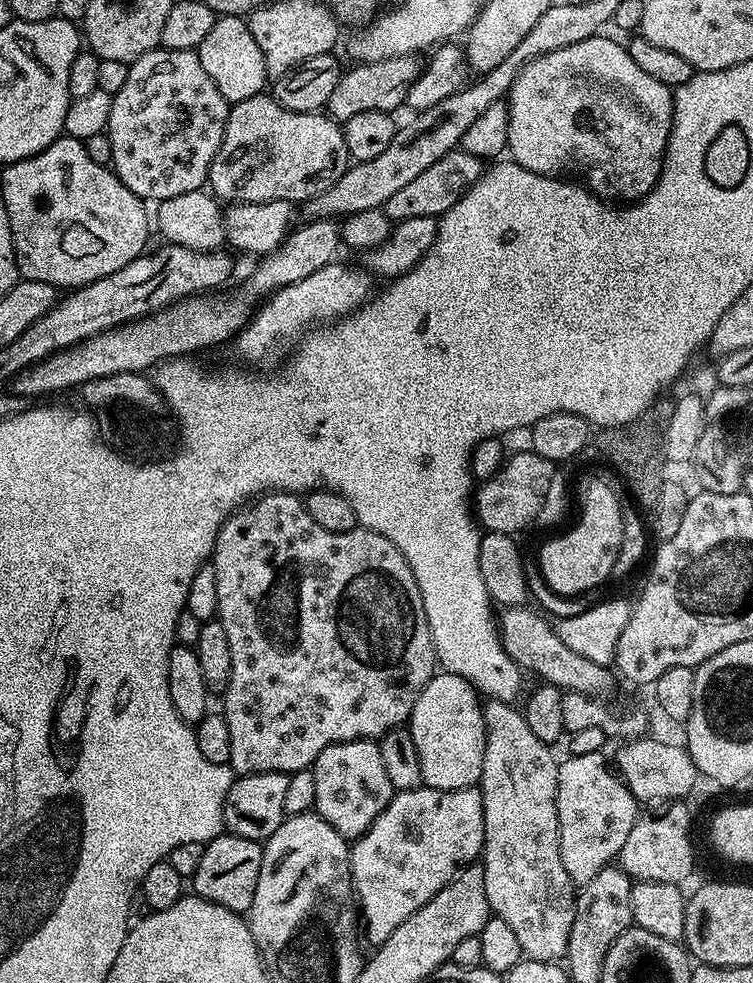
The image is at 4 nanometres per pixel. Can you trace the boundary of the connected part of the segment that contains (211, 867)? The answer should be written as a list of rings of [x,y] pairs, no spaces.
[[[221,834],[204,845],[202,862],[190,878],[190,888],[195,895],[226,906],[226,910],[247,914],[254,902],[254,890],[258,890],[258,870],[262,870],[263,847],[255,840]]]

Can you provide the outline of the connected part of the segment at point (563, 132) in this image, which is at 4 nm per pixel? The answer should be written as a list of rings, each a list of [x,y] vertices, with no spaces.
[[[608,34],[591,36],[586,38],[586,42],[574,42],[574,46],[562,46],[562,50],[554,50],[550,54],[542,54],[538,58],[534,58],[514,78],[512,88],[506,97],[508,105],[507,155],[510,157],[511,163],[543,176],[564,174],[560,172],[581,172],[582,175],[588,176],[587,191],[589,193],[601,198],[611,198],[616,202],[635,202],[656,185],[662,174],[666,146],[672,133],[673,95],[673,89],[666,87],[662,82],[657,82],[654,78],[650,78],[650,74],[645,74],[634,63],[634,58],[630,58],[627,47],[623,43],[619,44],[618,41],[611,40]]]

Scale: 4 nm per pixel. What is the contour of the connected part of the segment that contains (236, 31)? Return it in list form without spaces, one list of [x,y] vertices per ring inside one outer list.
[[[217,16],[213,28],[206,33],[206,38],[202,38],[195,51],[206,74],[210,74],[214,86],[218,86],[218,94],[222,94],[229,105],[242,102],[246,98],[254,98],[265,91],[270,80],[266,58],[262,58],[262,50],[254,39],[254,34],[250,34],[250,26],[245,17]]]

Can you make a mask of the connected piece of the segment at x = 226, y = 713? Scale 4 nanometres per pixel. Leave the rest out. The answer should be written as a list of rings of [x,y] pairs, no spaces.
[[[270,492],[251,501],[247,506],[233,512],[228,517],[228,520],[218,534],[216,545],[212,548],[210,563],[216,571],[216,577],[218,578],[218,606],[216,607],[216,616],[222,626],[222,630],[226,630],[226,639],[230,642],[230,666],[232,669],[230,670],[228,687],[222,693],[222,699],[224,699],[222,715],[230,726],[230,767],[236,774],[241,776],[262,774],[263,772],[293,774],[292,772],[300,772],[303,768],[305,771],[311,769],[313,762],[318,758],[318,754],[322,754],[322,750],[326,750],[326,746],[330,746],[331,744],[345,744],[351,740],[376,740],[387,734],[392,728],[407,725],[408,717],[412,715],[412,711],[414,710],[414,702],[418,702],[418,694],[422,694],[424,687],[432,681],[433,675],[438,668],[438,661],[436,651],[434,650],[434,642],[430,638],[430,626],[426,622],[426,610],[422,606],[422,594],[418,590],[418,582],[414,582],[414,574],[410,570],[406,558],[396,549],[394,542],[390,542],[390,538],[386,538],[377,532],[371,532],[369,528],[361,528],[359,526],[350,529],[349,532],[322,530],[322,526],[318,526],[318,522],[314,522],[314,518],[310,518],[307,503],[297,493]]]

